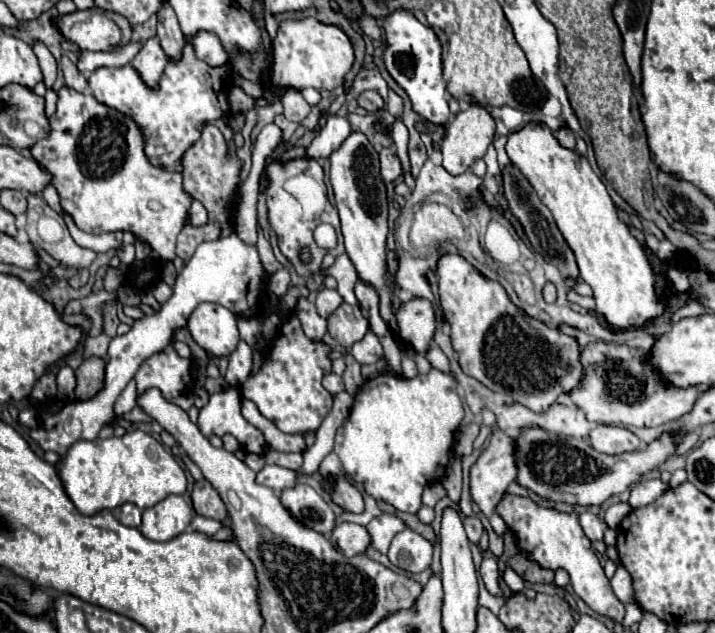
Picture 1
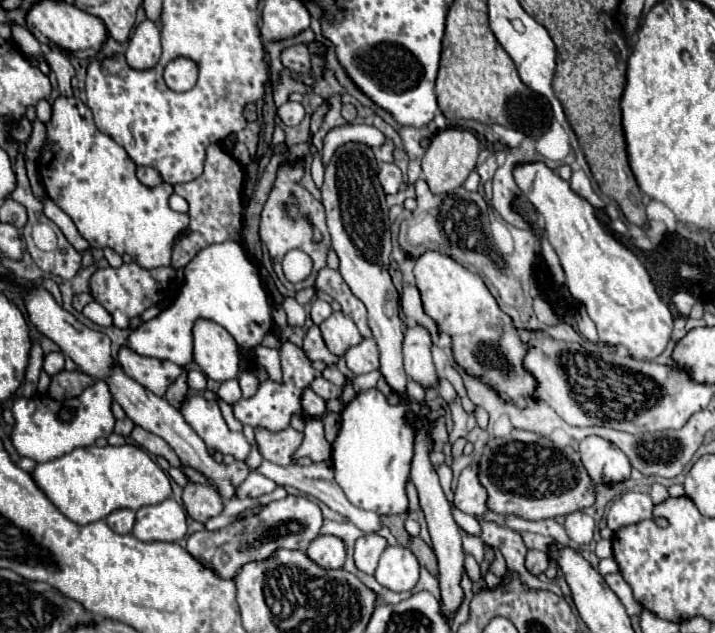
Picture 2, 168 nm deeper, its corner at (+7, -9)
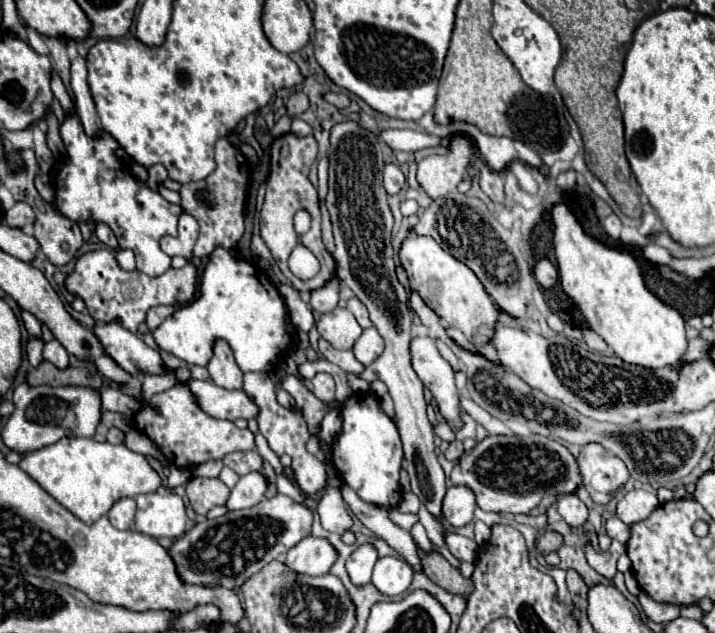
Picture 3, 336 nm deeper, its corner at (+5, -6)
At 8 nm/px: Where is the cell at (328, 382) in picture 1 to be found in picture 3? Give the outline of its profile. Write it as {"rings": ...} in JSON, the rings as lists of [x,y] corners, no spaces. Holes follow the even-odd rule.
{"rings":[[[317,374],[313,380],[311,380],[311,386],[313,386],[313,392],[319,400],[323,400],[325,404],[329,404],[331,400],[335,400],[335,380],[331,374]]]}

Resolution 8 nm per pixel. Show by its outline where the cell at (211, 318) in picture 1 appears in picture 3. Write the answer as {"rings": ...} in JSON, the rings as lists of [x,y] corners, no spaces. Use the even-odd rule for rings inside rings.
{"rings":[[[217,340],[213,358],[207,366],[213,382],[227,390],[241,390],[243,388],[243,372],[235,364],[231,348],[227,348],[227,342]]]}

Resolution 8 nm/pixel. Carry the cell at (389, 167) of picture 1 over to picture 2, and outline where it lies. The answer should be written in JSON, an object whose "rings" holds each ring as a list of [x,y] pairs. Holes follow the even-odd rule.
{"rings":[[[381,163],[379,171],[379,183],[385,189],[385,193],[397,193],[401,187],[401,171],[393,163]]]}

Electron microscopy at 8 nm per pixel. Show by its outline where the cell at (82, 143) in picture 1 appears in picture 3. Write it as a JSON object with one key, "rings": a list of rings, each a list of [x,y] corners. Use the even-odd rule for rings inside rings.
{"rings":[[[77,114],[65,118],[61,124],[61,138],[67,154],[55,170],[55,200],[59,210],[75,222],[91,218],[109,224],[119,246],[135,252],[137,270],[149,276],[161,276],[167,272],[171,268],[171,258],[159,248],[159,240],[165,234],[177,234],[181,206],[169,204],[159,192],[149,190],[145,184],[129,176],[115,156],[119,146],[115,138],[107,136],[107,132],[101,132],[101,138],[87,138]]]}

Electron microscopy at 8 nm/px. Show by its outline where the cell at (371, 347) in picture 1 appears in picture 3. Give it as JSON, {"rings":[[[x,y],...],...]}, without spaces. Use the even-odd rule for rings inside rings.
{"rings":[[[375,326],[365,328],[363,334],[359,336],[359,340],[357,340],[355,346],[353,346],[355,358],[357,358],[361,364],[369,366],[381,352],[383,352],[383,338],[379,336],[377,328],[375,328]]]}

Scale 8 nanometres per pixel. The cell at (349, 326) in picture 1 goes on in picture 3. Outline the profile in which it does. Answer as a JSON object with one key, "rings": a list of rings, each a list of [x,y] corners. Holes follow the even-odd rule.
{"rings":[[[335,308],[323,314],[317,322],[321,338],[325,338],[337,350],[351,350],[355,340],[361,336],[361,326],[347,308]]]}

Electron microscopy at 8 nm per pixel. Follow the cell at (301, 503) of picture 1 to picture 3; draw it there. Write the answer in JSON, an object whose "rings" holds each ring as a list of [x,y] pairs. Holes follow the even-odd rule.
{"rings":[[[277,494],[273,498],[265,498],[253,508],[227,512],[221,518],[195,524],[189,532],[171,544],[169,556],[173,558],[183,584],[209,588],[223,586],[235,590],[271,560],[281,558],[299,540],[309,536],[311,522],[313,512],[309,508],[295,504],[295,500],[289,496]]]}

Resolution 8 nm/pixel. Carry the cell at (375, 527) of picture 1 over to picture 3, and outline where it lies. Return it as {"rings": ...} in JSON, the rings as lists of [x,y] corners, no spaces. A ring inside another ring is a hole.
{"rings":[[[371,544],[359,546],[345,562],[347,574],[355,586],[365,586],[371,582],[371,572],[377,562],[377,550]]]}

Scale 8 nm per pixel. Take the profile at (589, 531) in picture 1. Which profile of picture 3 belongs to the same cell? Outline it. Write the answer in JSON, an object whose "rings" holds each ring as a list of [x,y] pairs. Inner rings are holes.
{"rings":[[[565,494],[557,500],[557,510],[559,514],[565,518],[565,522],[571,526],[571,528],[577,528],[577,526],[583,526],[585,520],[587,520],[587,506],[577,498],[577,494]]]}

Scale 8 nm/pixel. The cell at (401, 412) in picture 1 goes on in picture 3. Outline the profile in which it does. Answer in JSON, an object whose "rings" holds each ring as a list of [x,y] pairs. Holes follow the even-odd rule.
{"rings":[[[359,392],[347,398],[341,406],[343,430],[337,436],[331,452],[335,468],[341,472],[343,482],[351,486],[361,500],[369,504],[395,508],[401,500],[399,470],[403,460],[401,440],[395,422],[381,410],[379,400],[371,392]]]}

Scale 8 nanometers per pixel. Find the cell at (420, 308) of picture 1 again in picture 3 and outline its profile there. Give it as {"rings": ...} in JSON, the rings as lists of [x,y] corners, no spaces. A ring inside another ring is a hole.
{"rings":[[[413,338],[411,354],[417,376],[431,390],[433,398],[439,404],[439,412],[443,414],[451,430],[457,432],[463,426],[463,420],[461,420],[459,392],[453,380],[453,368],[439,354],[431,338]]]}

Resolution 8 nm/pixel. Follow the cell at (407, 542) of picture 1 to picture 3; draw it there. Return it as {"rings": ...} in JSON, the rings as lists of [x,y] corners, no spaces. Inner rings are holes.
{"rings":[[[399,556],[379,558],[373,568],[373,586],[385,596],[403,594],[413,580],[411,566]]]}

